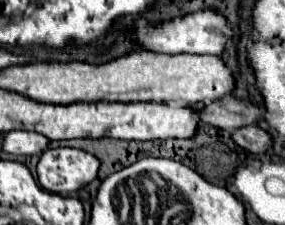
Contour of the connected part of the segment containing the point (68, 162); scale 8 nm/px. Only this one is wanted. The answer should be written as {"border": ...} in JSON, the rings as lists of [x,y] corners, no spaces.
{"border":[[[55,148],[41,154],[37,174],[45,190],[67,194],[93,182],[97,178],[99,166],[99,158],[85,150]]]}

